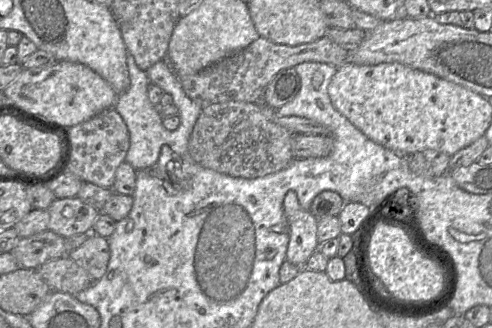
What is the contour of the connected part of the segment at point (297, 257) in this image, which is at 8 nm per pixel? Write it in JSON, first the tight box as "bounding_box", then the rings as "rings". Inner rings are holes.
{"bounding_box":[283,191,319,268],"rings":[[[288,191],[283,200],[283,210],[289,223],[289,243],[286,261],[304,268],[310,256],[319,249],[317,239],[318,219],[303,209],[294,191]]]}

